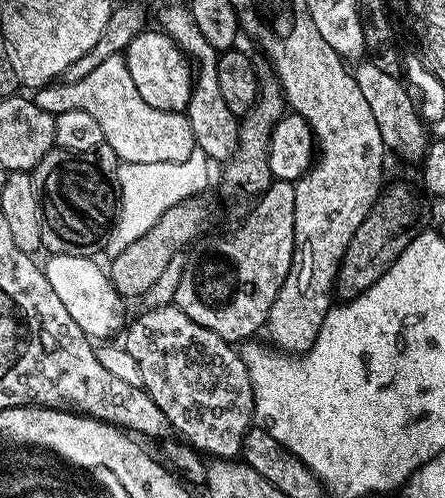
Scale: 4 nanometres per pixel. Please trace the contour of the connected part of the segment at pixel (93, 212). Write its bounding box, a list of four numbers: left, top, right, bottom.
[33,148,117,258]

